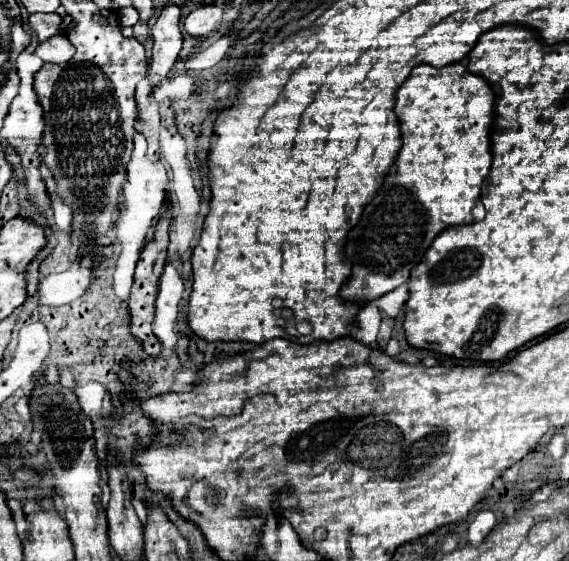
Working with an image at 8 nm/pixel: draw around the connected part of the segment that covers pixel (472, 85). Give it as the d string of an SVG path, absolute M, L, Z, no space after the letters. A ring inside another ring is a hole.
M454 62L442 68L420 64L412 68L410 78L396 92L396 116L400 120L402 146L390 172L384 176L380 190L366 204L362 218L348 232L344 244L344 258L352 266L352 274L338 294L346 302L370 302L386 292L398 288L410 278L414 266L418 266L434 242L434 238L456 224L474 222L472 208L480 198L484 176L490 172L490 126L494 122L494 92L490 84L472 74L466 64Z

